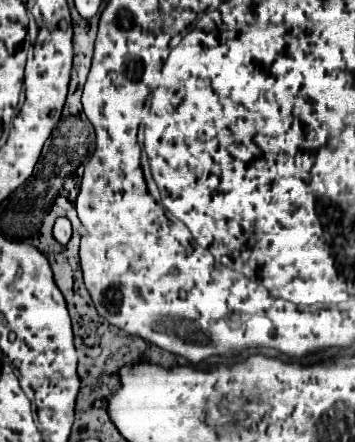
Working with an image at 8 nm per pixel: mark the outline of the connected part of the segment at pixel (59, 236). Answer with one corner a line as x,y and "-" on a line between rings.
58,217
54,223
54,237
58,243
68,243
72,237
72,223
68,217

